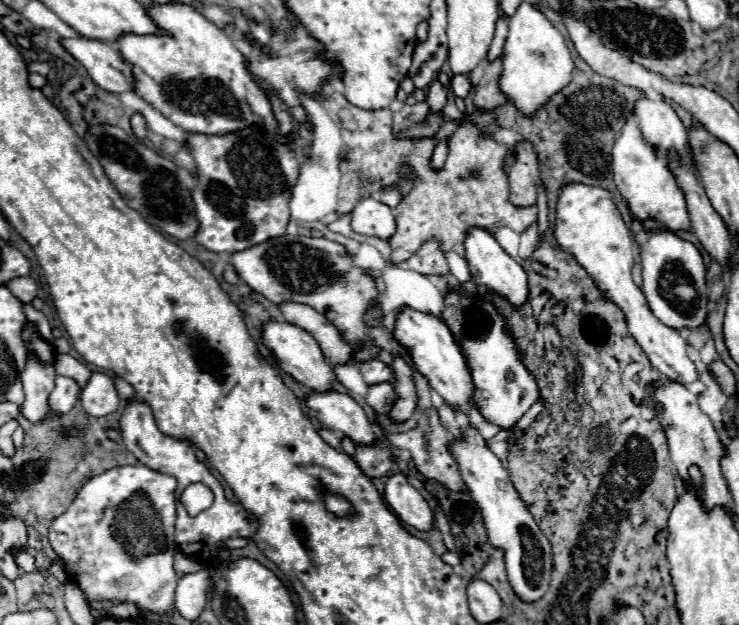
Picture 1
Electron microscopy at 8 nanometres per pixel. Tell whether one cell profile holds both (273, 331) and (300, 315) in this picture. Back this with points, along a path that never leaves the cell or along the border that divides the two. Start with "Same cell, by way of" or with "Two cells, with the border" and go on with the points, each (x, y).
Two cells, with the border (282, 320), (294, 324), (294, 326), (298, 326), (302, 330), (306, 330), (308, 334), (311, 334), (316, 339), (316, 342), (318, 342), (322, 349)

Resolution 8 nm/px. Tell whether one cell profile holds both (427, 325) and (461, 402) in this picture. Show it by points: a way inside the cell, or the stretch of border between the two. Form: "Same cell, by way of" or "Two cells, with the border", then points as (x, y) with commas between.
Same cell, by way of (443, 366), (460, 387)

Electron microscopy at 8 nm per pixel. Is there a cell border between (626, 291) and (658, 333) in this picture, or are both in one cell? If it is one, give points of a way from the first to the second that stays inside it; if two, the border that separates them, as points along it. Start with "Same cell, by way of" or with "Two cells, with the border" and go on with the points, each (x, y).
Same cell, by way of (642, 312)

